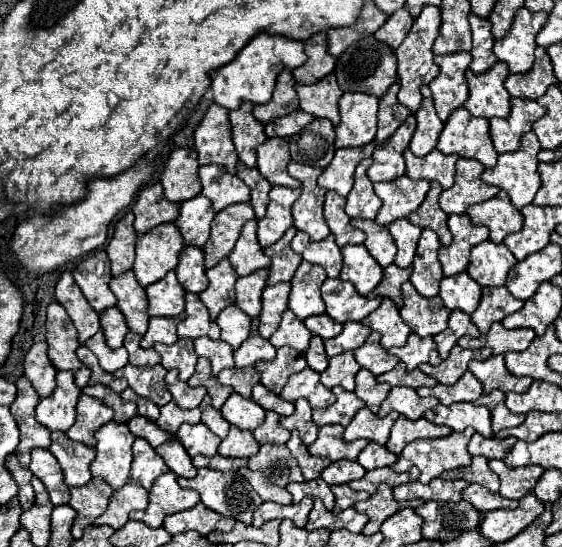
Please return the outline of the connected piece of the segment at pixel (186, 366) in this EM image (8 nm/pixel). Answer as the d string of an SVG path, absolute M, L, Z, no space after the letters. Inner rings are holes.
M178 339L174 345L162 345L156 343L154 349L160 353L164 369L178 369L180 381L188 381L194 373L198 355L194 353L194 345L190 339Z

